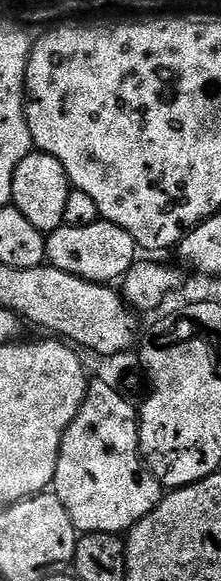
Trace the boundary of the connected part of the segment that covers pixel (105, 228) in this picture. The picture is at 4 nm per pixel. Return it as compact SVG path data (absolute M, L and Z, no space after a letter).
M99 220L95 224L87 224L87 228L71 228L70 226L61 226L57 230L47 235L45 240L45 257L48 265L59 268L71 276L79 276L88 282L99 282L102 284L113 284L124 279L126 272L133 267L134 262L139 258L139 247L136 240L131 236L131 232L123 232L110 222Z

